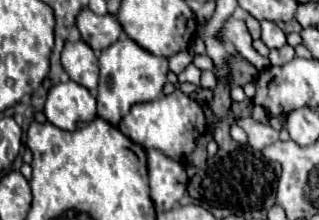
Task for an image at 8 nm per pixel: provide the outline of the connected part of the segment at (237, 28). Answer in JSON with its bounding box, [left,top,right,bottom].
[222,18,270,70]

